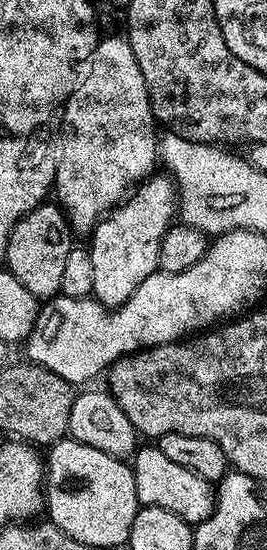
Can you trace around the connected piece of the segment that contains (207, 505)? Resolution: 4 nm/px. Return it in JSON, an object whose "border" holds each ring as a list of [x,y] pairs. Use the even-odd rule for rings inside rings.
{"border":[[[154,444],[136,448],[135,456],[130,462],[131,470],[137,483],[137,499],[140,506],[152,505],[161,507],[165,511],[173,511],[185,523],[192,527],[200,525],[215,510],[216,490],[212,482],[201,479],[201,475],[193,475],[193,471],[185,471],[173,459],[161,455],[161,451]]]}

